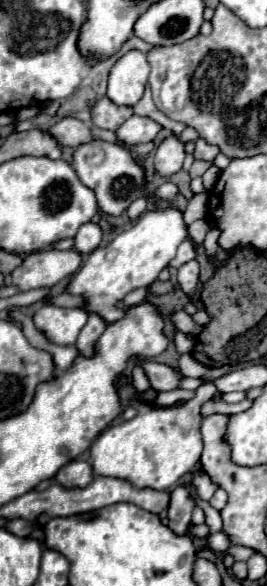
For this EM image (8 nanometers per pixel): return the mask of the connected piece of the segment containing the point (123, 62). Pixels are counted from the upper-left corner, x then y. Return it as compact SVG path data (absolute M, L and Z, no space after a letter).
M128 51L110 69L106 97L116 105L136 105L144 93L148 71L146 55L142 51Z

